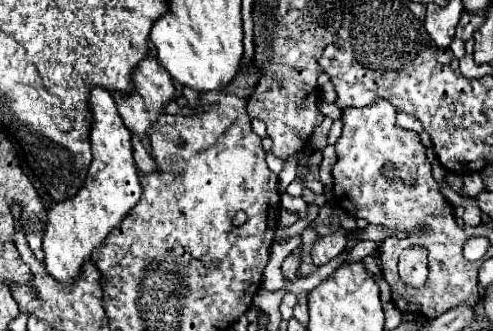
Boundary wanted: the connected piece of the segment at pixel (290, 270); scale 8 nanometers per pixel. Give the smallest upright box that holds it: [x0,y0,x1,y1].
[282,245,304,281]

